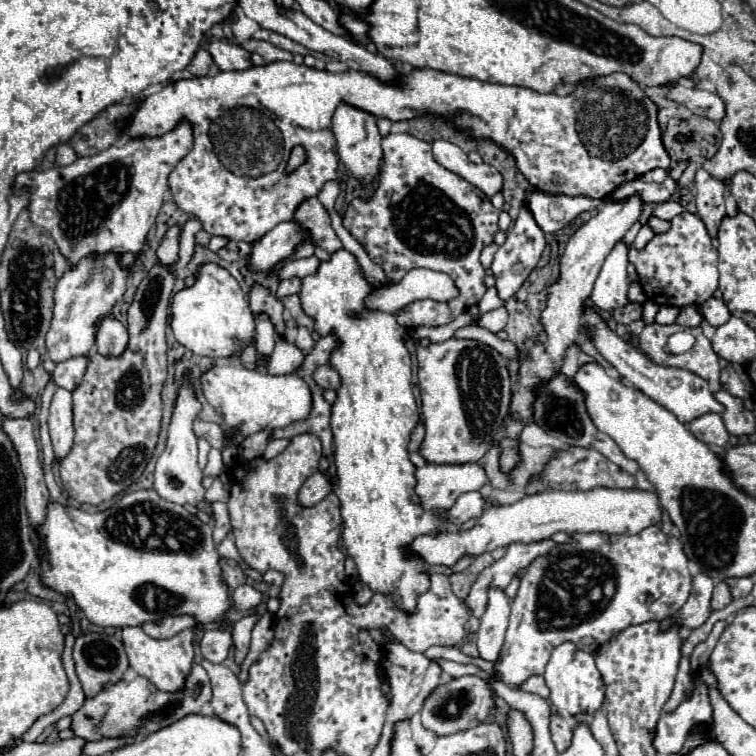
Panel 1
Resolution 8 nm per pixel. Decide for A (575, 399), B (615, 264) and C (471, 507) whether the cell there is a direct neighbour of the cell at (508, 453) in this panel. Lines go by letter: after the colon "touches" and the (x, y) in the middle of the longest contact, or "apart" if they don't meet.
A: touches (534, 392)
B: touches (602, 265)
C: apart

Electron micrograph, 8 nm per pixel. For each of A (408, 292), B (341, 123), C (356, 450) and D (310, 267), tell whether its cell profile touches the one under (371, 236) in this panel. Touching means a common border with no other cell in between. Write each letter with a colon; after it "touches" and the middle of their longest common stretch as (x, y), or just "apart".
A: touches (428, 298)
B: touches (381, 159)
C: touches (398, 323)
D: apart

